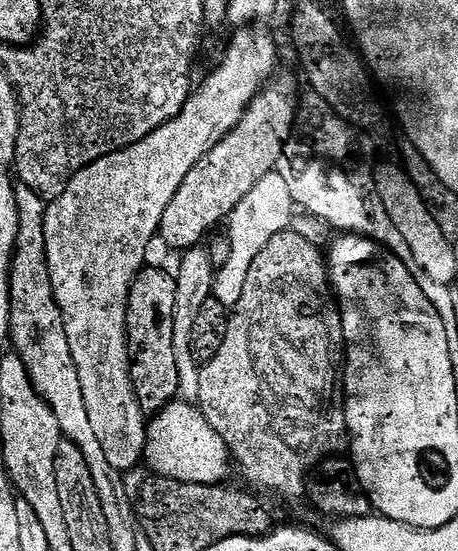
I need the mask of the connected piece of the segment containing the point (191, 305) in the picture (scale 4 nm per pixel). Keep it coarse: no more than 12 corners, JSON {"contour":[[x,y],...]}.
{"contour":[[206,247],[182,253],[174,273],[173,354],[179,396],[199,399],[193,322],[215,290]]}

